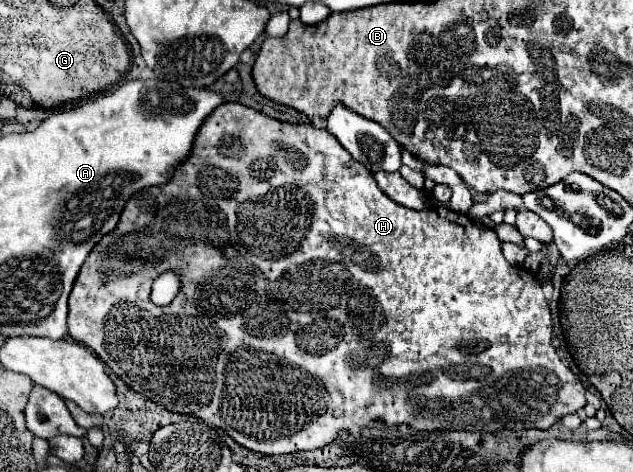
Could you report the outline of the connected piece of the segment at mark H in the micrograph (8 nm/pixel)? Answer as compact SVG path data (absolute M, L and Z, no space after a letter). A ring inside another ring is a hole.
M224 102L220 104L200 126L200 130L196 132L194 144L192 144L192 154L180 164L176 166L176 170L172 172L170 182L166 182L164 186L150 186L148 190L140 190L140 194L134 194L132 198L128 198L120 222L116 224L116 230L112 230L112 234L106 234L88 254L84 266L80 268L80 274L74 282L74 288L70 292L68 298L68 306L70 306L70 314L68 314L68 330L70 336L76 342L82 342L84 346L92 348L102 362L106 362L116 376L120 376L132 390L140 392L142 396L146 396L148 400L168 408L170 412L176 414L188 414L188 416L196 416L208 424L218 426L220 430L224 430L230 438L234 438L240 446L264 454L264 456L278 456L278 454L294 454L294 452L306 452L306 450L316 450L322 446L328 446L330 442L334 442L338 438L340 432L350 430L354 426L358 428L366 428L370 422L374 420L382 420L384 426L400 426L400 424L408 424L414 430L424 430L424 432L432 432L432 430L478 430L478 432L496 432L496 430L524 430L524 428L540 428L540 430L548 430L556 420L560 420L566 414L574 414L576 410L584 408L586 404L586 388L582 386L582 382L572 374L572 370L558 358L556 348L550 344L552 338L552 318L550 318L550 308L548 302L544 298L542 286L538 284L536 276L530 274L526 268L522 266L512 266L506 262L506 258L502 256L500 250L500 240L496 236L496 232L492 228L486 228L482 224L476 224L474 220L466 218L460 212L452 212L452 210L410 210L404 208L400 204L396 204L394 200L390 200L376 184L374 176L364 170L364 166L360 166L358 162L352 160L350 154L344 152L344 148L340 146L340 142L336 142L336 138L332 138L332 134L328 134L326 130L316 130L312 124L286 124L286 122L278 122L274 118L268 118L262 112L256 112L252 108L246 108L242 104L232 104L232 102ZM162 272L174 272L182 278L184 288L180 288L180 294L176 300L172 300L168 306L154 306L150 302L150 284L156 276L160 276Z

